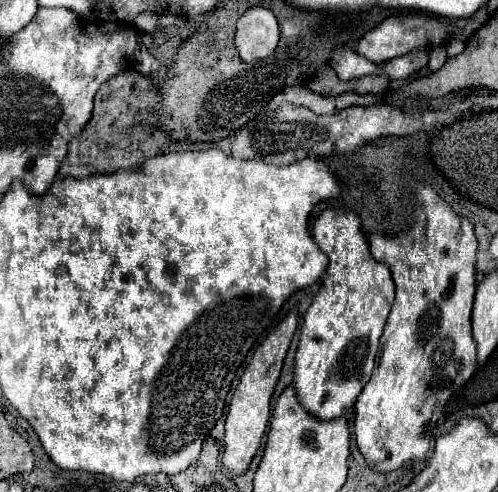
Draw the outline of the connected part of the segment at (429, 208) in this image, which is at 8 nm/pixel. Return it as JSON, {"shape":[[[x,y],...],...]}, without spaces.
{"shape":[[[418,183],[416,197],[420,201],[416,209],[416,223],[394,239],[370,235],[370,251],[378,263],[390,267],[396,299],[386,323],[386,329],[380,337],[380,347],[376,355],[374,373],[360,393],[354,405],[354,435],[356,445],[366,461],[366,465],[376,473],[392,473],[400,469],[406,461],[424,461],[430,449],[432,427],[442,413],[448,399],[460,391],[462,385],[476,371],[476,343],[472,339],[470,315],[476,291],[476,249],[478,241],[474,227],[468,219],[456,215],[434,191],[432,187]]]}

